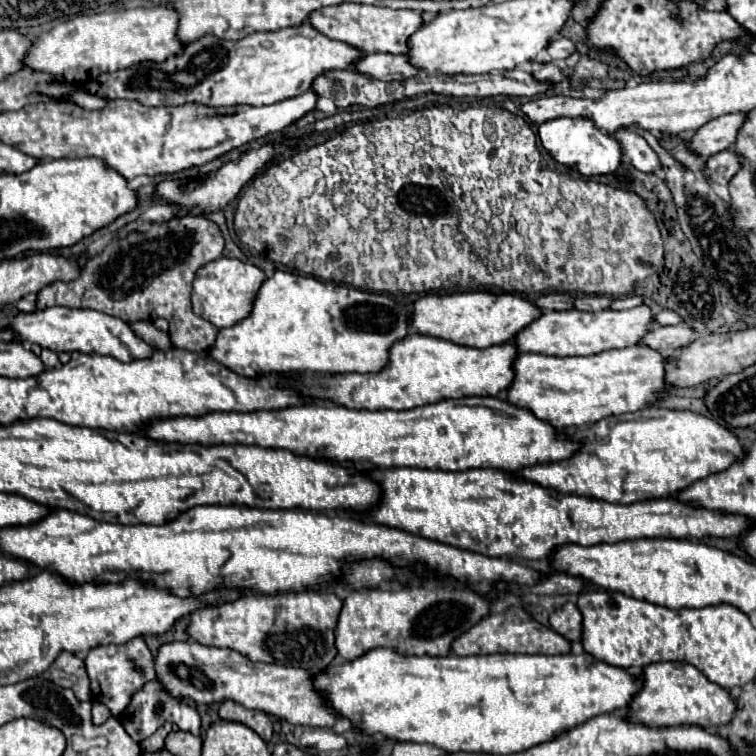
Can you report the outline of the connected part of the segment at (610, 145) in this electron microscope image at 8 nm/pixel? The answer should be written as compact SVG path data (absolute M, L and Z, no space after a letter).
M555 118L539 126L539 140L541 146L561 164L575 168L583 176L597 176L597 174L611 174L621 166L623 146L615 140L607 130L595 126L589 118Z

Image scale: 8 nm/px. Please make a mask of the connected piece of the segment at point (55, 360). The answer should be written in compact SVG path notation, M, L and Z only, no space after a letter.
M45 348L39 358L41 358L41 362L45 364L47 370L53 370L53 368L59 368L59 366L61 366L59 356L57 356L57 352L53 352L53 350L47 350L47 348Z

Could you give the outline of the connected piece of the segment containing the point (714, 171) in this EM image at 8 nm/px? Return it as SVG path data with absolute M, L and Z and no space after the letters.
M723 150L719 154L713 154L709 156L707 160L707 178L711 184L723 184L727 186L731 182L731 178L743 168L745 164L745 158L735 152L735 150Z

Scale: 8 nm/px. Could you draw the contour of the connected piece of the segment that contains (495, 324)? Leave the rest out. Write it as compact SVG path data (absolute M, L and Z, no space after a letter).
M463 292L463 294L447 294L447 296L429 294L415 302L411 326L417 328L421 334L451 340L455 344L489 348L495 344L511 342L513 338L517 338L521 330L525 330L539 316L541 316L541 308L535 302L517 294L507 294L507 292L501 294Z

